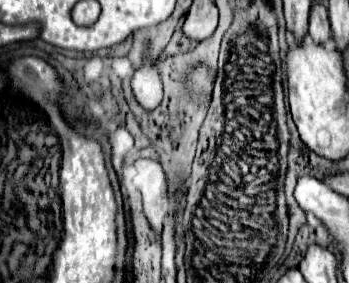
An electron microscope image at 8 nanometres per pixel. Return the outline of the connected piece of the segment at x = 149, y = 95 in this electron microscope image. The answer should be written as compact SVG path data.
M147 58L147 64L141 66L131 80L131 88L133 88L137 102L147 110L153 110L163 98L163 86L161 86L159 74L153 66L155 64L149 62L149 58Z

